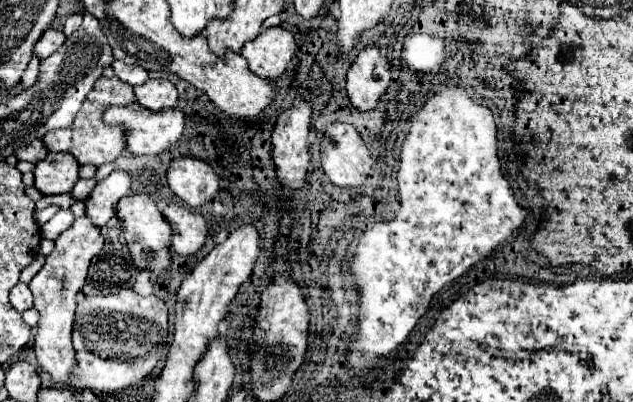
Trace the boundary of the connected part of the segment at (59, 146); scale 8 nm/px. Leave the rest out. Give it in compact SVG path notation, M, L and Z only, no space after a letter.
M101 75L89 97L85 99L85 105L81 107L81 113L77 113L75 121L71 127L67 129L57 129L53 133L47 133L43 137L43 143L45 143L45 149L49 153L59 153L59 151L65 151L65 153L71 153L79 165L85 165L85 163L93 163L93 165L103 165L103 163L109 163L109 161L115 161L123 151L125 151L125 145L127 145L127 129L123 125L107 125L103 121L103 113L117 105L117 107L123 107L123 105L129 105L135 101L135 93L133 93L133 87L117 77L105 77Z

